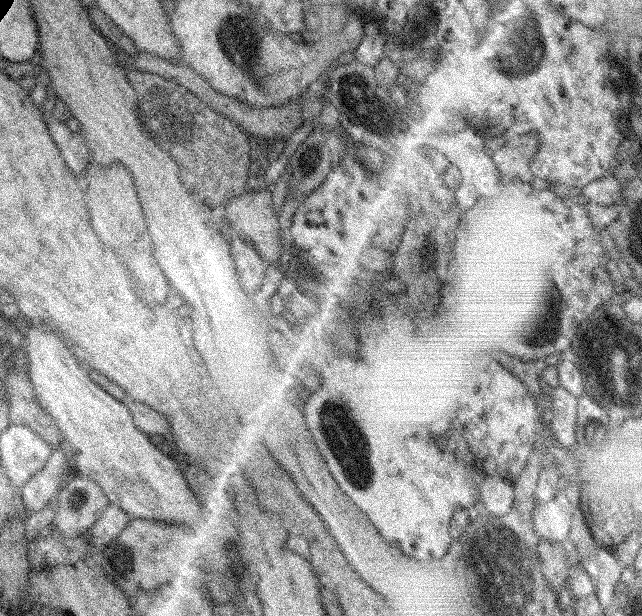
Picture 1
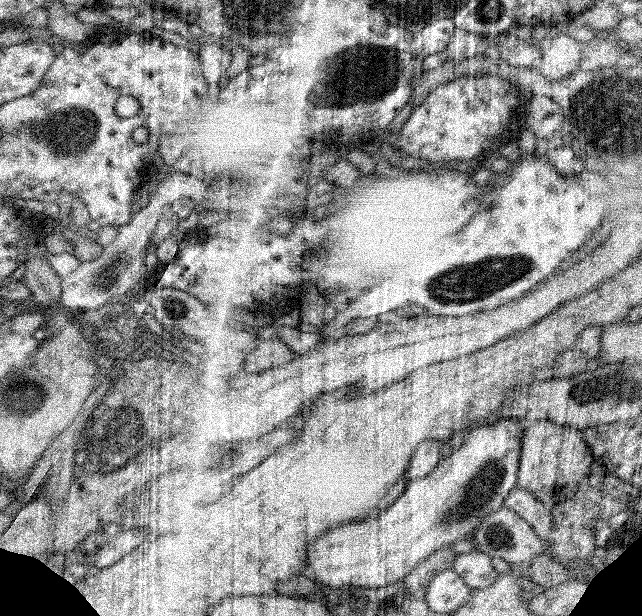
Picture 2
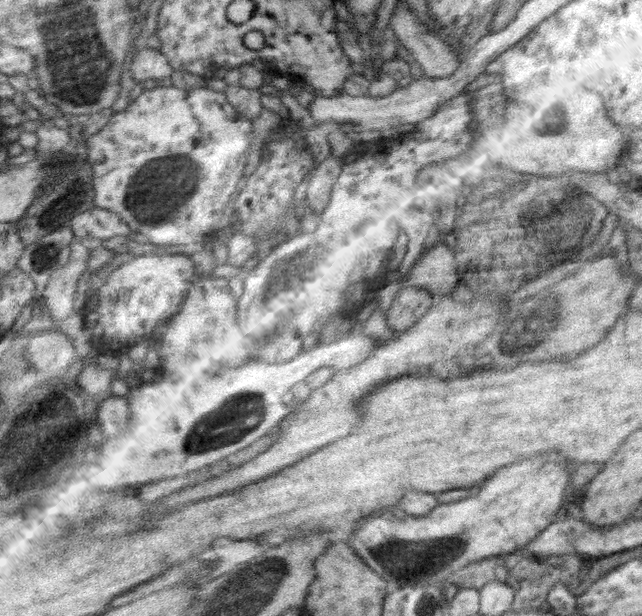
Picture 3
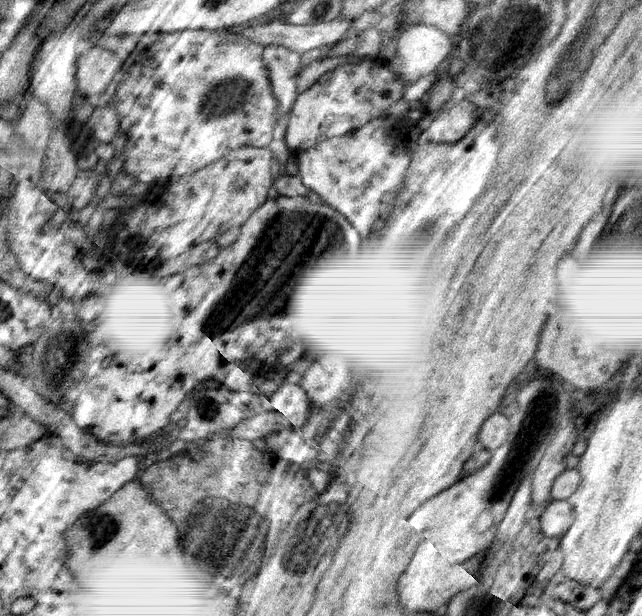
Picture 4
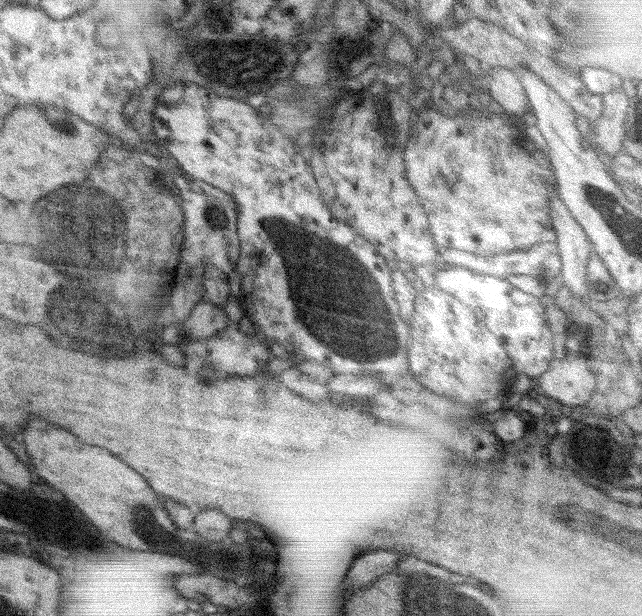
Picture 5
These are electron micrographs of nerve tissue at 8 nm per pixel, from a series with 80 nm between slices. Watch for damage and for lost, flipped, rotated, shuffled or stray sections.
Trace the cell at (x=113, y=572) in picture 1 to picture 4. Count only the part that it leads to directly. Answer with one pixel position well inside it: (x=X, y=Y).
(x=587, y=348)

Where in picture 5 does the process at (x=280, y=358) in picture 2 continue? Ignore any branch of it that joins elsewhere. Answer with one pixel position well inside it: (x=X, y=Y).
(x=202, y=322)

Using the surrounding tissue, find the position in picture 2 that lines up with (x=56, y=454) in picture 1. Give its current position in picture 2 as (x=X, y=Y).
(x=452, y=556)

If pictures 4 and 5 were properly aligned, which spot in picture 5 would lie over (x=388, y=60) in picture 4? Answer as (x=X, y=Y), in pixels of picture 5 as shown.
(x=564, y=355)

